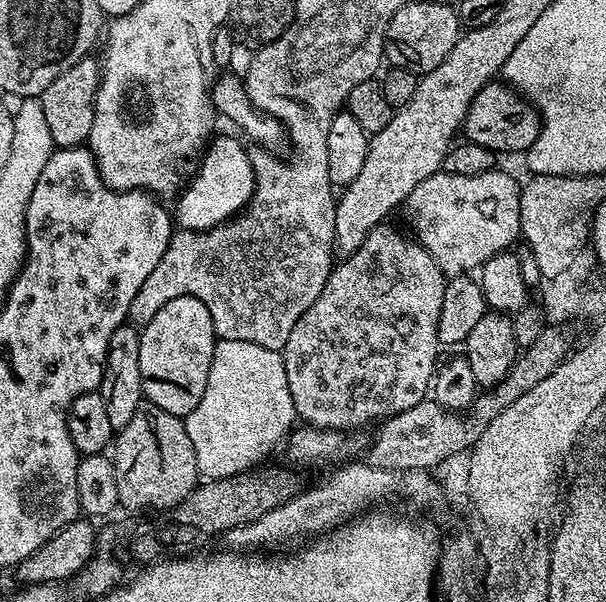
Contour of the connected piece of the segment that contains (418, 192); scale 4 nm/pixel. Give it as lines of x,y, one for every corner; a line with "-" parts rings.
500,168
480,175
441,172
422,180
422,184
410,192
402,210
408,213
416,241
430,252
445,276
468,274
479,271
484,262
500,251
507,251
521,237
520,191
521,183

